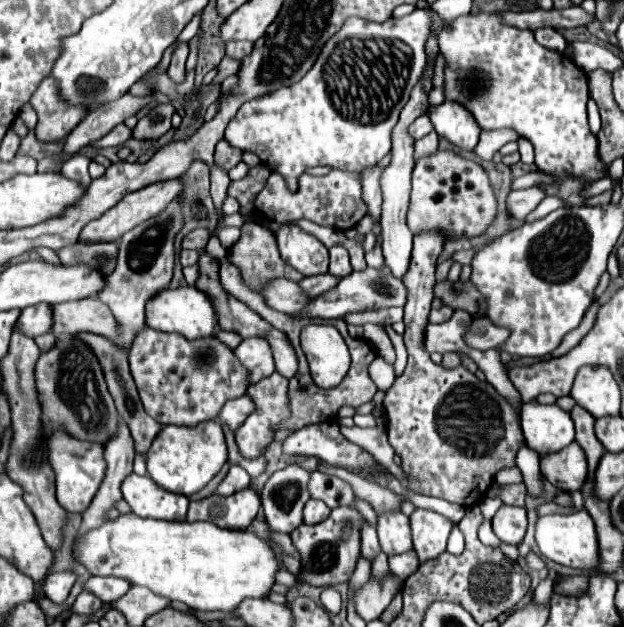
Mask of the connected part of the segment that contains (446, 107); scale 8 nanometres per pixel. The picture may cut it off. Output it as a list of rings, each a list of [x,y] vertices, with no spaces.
[[[444,101],[442,105],[430,109],[428,115],[440,137],[448,139],[454,147],[474,151],[482,129],[462,105],[454,101]]]

